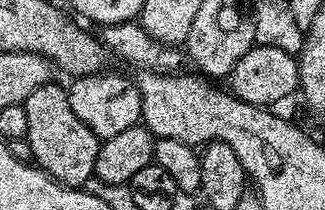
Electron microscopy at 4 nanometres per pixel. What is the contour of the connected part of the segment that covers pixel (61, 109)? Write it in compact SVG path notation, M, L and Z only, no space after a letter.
M56 82L43 84L30 98L24 100L26 126L28 127L28 145L32 151L32 160L47 176L57 180L66 188L83 189L84 183L93 179L98 150L102 143L100 137L70 110L70 98L67 91L59 88Z

